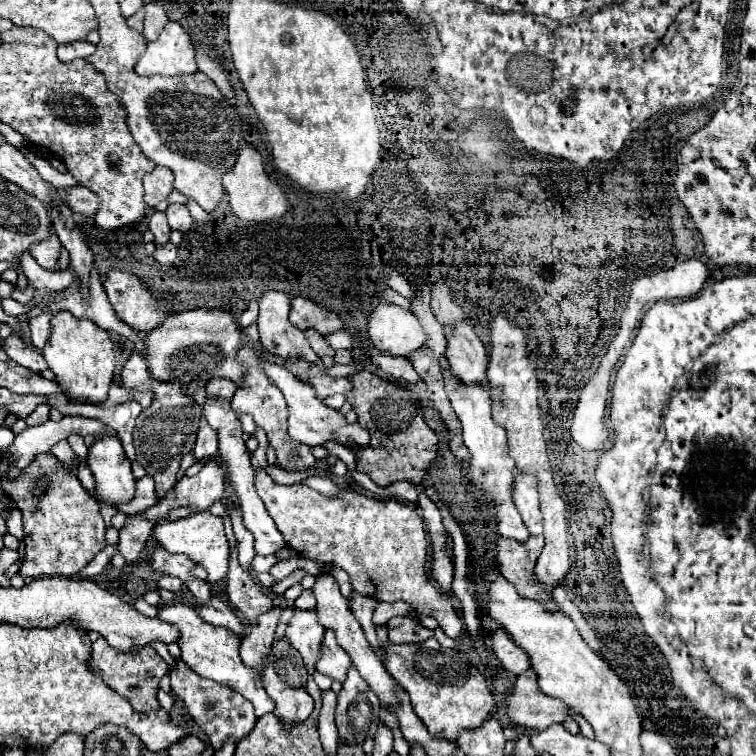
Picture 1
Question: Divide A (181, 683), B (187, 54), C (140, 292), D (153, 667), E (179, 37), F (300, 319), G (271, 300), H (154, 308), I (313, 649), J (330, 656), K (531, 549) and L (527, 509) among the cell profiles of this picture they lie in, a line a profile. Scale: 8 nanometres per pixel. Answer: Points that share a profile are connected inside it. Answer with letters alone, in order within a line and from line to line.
A
B E
C H
D
F
G
I
J
K
L

